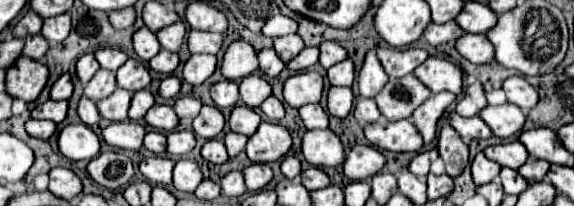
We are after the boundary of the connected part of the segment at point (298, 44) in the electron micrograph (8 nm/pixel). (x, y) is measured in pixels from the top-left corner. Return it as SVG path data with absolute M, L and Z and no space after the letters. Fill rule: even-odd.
M288 34L274 40L274 50L284 60L284 64L288 64L296 54L300 54L302 48L304 48L304 42L298 34Z

